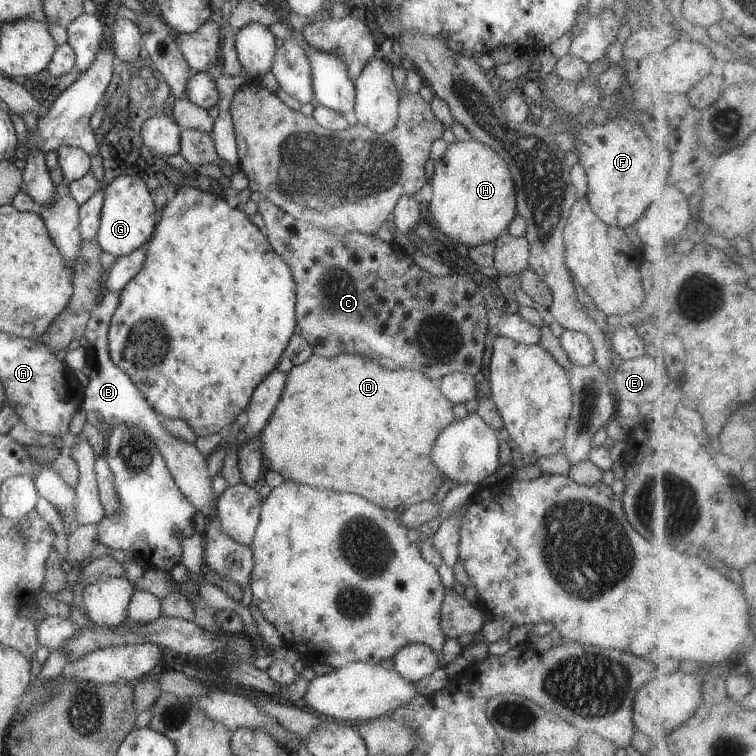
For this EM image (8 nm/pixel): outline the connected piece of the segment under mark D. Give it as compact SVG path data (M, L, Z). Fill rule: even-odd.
M343 353L330 359L311 355L306 362L294 365L287 373L284 393L272 417L268 420L268 425L260 433L263 458L266 458L270 470L282 475L284 480L340 493L353 493L370 500L382 509L401 511L414 504L435 499L438 489L445 482L446 476L432 464L430 458L438 434L456 420L453 409L454 405L450 403L450 400L444 398L437 382L428 379L422 372L411 369L390 370L365 357L349 353Z

